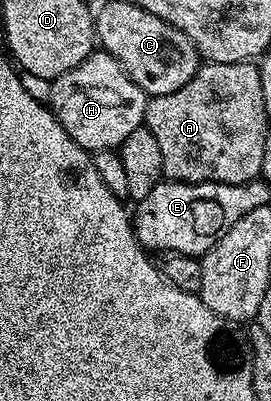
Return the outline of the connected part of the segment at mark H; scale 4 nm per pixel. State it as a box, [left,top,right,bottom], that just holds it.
[51,52,149,150]

